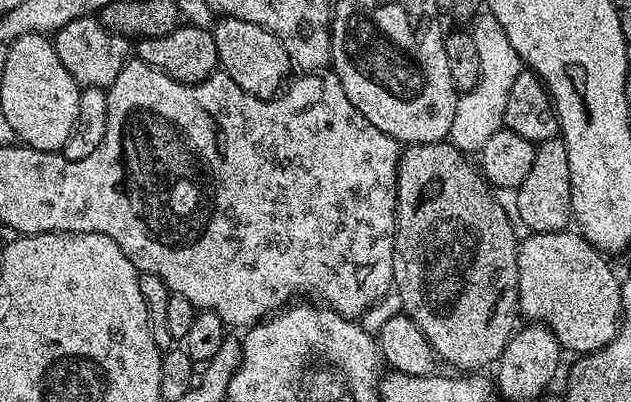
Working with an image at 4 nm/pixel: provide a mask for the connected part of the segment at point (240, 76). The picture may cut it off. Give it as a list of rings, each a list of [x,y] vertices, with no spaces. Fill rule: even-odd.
[[[234,16],[224,17],[216,22],[218,24],[212,25],[211,31],[217,47],[217,63],[220,71],[229,76],[235,86],[261,100],[276,96],[286,87],[290,79],[291,61],[283,42],[279,42],[275,34],[271,34],[263,26],[255,26],[255,22],[243,22]]]

